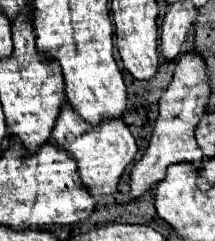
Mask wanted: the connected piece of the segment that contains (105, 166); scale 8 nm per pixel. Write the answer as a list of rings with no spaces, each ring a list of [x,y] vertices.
[[[61,103],[61,105],[63,105],[61,115],[57,117],[57,127],[53,127],[51,141],[73,153],[81,181],[85,183],[85,187],[89,187],[89,193],[95,199],[113,193],[117,189],[121,173],[137,153],[137,145],[131,131],[121,119],[109,119],[109,123],[101,123],[101,127],[89,127],[89,123],[83,123],[83,119],[77,119],[77,115],[69,111],[69,103]]]

